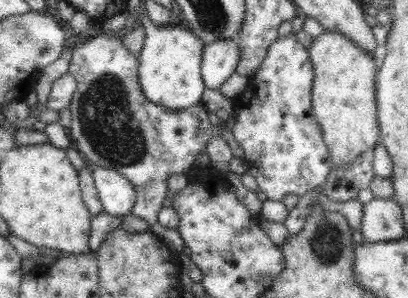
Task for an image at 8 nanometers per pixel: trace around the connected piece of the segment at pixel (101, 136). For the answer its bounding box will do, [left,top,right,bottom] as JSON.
[67,32,219,253]

